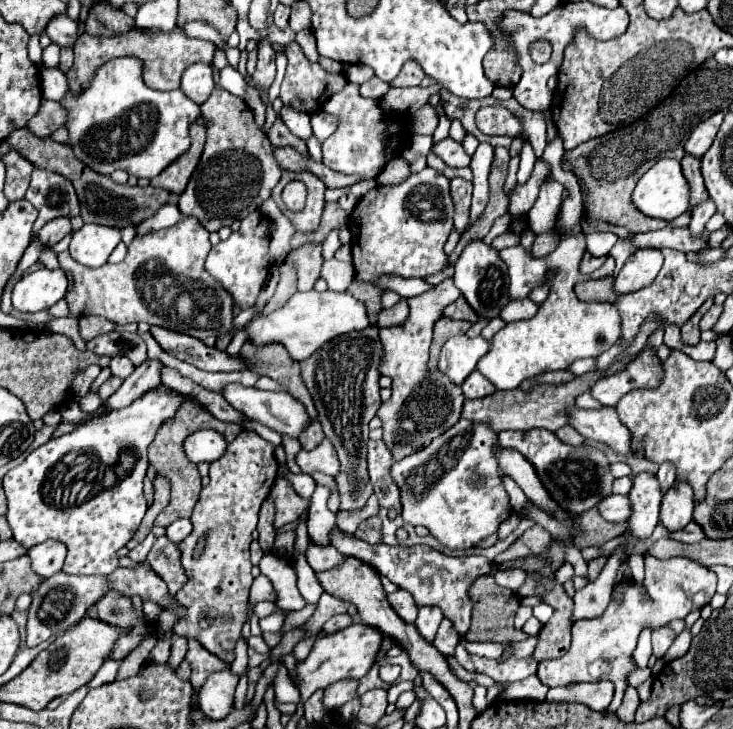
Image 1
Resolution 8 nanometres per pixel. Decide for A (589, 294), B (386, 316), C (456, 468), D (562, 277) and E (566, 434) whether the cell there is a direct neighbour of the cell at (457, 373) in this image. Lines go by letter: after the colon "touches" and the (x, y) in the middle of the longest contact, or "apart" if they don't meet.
A: apart
B: apart
C: apart
D: touches (483, 355)
E: apart

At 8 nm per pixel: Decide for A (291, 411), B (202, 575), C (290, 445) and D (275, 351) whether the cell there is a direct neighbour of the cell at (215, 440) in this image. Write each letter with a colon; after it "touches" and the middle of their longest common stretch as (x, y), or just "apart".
A: apart
B: touches (221, 456)
C: apart
D: apart

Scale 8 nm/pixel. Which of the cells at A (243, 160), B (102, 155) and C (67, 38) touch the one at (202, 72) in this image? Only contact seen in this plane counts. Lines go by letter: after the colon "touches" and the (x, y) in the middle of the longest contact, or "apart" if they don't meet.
A: touches (207, 97)
B: touches (189, 97)
C: apart

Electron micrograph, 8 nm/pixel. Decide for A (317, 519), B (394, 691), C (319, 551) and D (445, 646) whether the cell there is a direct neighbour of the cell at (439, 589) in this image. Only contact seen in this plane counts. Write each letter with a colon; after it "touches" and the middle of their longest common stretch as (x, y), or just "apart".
A: touches (330, 533)
B: apart
C: touches (337, 549)
D: touches (452, 624)

